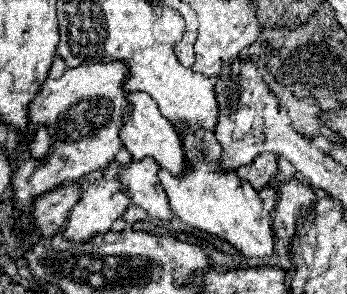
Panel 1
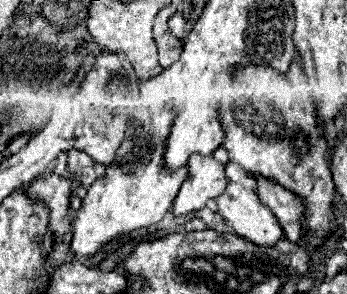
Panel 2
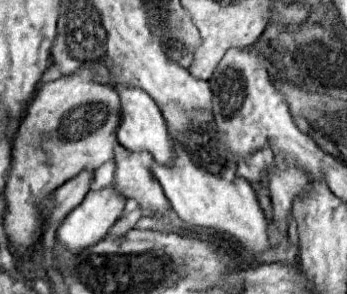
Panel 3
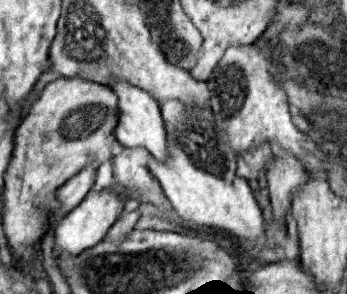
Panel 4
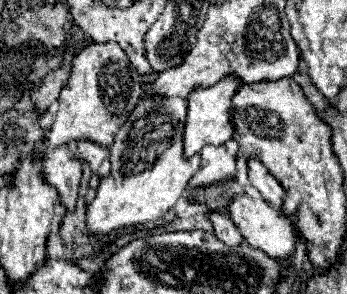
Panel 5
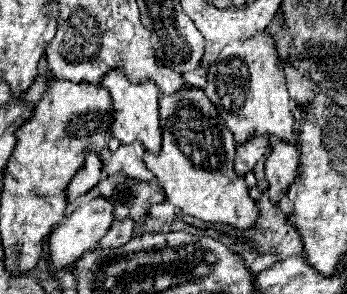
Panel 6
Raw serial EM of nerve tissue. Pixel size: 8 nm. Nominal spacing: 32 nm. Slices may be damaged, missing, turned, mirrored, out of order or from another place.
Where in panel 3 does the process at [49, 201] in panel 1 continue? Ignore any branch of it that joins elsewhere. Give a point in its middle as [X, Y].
[66, 198]

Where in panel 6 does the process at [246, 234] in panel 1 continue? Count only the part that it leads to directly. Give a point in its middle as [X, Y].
[196, 167]

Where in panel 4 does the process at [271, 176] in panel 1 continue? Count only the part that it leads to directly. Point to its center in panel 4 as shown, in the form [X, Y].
[250, 164]

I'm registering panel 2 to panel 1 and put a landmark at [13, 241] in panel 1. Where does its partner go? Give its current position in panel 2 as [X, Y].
[329, 241]

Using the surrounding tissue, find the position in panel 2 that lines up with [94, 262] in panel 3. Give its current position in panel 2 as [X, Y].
[248, 262]

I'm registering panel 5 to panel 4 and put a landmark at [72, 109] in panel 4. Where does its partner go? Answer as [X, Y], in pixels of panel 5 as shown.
[274, 109]

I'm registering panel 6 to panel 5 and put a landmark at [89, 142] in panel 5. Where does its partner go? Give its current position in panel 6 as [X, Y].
[257, 142]

